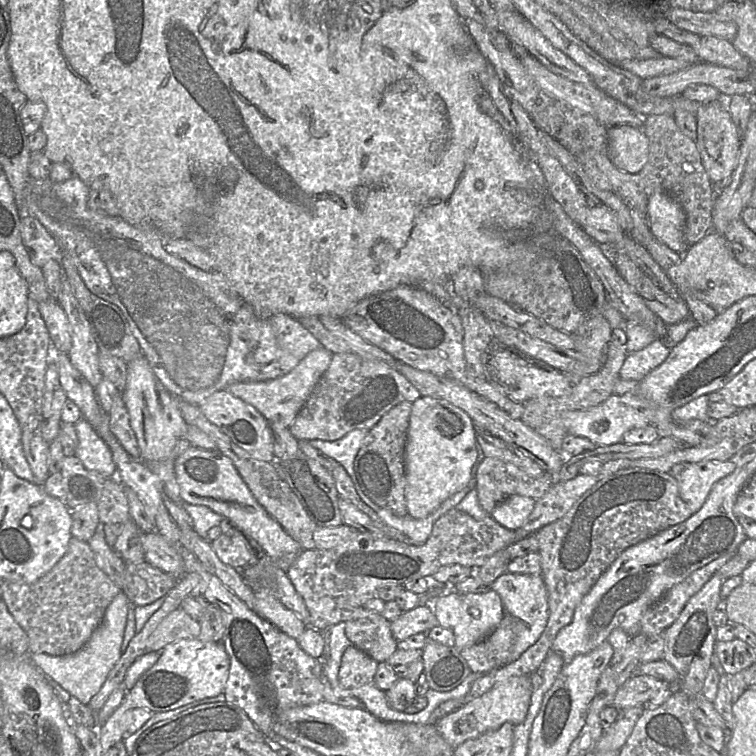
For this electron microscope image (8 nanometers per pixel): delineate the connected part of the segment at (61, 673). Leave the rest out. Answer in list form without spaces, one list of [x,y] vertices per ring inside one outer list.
[[[121,590],[106,608],[99,626],[77,652],[60,656],[48,654],[27,654],[27,656],[46,676],[54,680],[81,703],[88,705],[122,655],[121,646],[131,606],[126,594]]]

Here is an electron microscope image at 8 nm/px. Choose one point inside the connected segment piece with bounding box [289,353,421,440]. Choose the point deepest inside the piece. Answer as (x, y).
(354, 393)

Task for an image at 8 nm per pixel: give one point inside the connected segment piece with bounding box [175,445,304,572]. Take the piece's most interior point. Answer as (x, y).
(207, 477)

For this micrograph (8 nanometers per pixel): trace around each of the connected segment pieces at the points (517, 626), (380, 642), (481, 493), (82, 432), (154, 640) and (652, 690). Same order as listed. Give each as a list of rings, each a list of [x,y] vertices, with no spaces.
[[[506,572],[491,583],[491,590],[501,597],[506,615],[511,618],[515,639],[509,662],[516,661],[544,632],[548,618],[548,593],[542,575],[514,574]]]
[[[364,609],[346,622],[346,636],[354,646],[378,663],[386,662],[398,649],[390,622],[380,613]]]
[[[484,457],[475,472],[475,490],[481,507],[491,514],[493,509],[512,495],[541,498],[557,480],[548,472],[541,478],[527,475],[512,463]]]
[[[81,418],[74,427],[78,438],[75,457],[85,468],[99,472],[107,479],[114,478],[116,465],[108,445],[87,420]]]
[[[179,607],[166,616],[149,636],[144,654],[161,651],[165,646],[182,639],[196,639],[200,632],[200,623]]]
[[[631,676],[625,683],[619,688],[615,699],[614,707],[618,710],[623,710],[625,708],[631,708],[636,705],[645,705],[648,706],[648,702],[654,699],[659,692],[666,691],[670,684],[677,684],[676,682],[669,683],[653,676]]]

